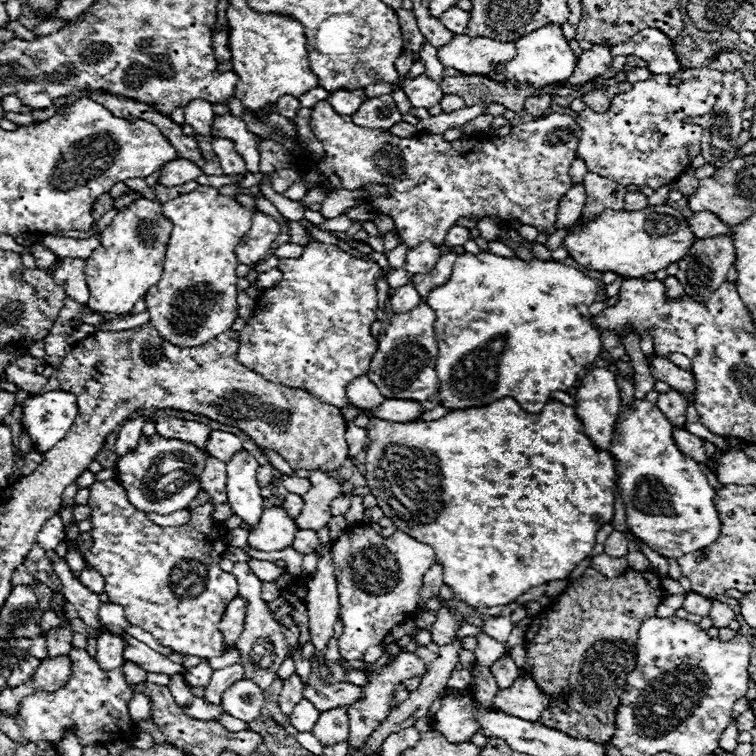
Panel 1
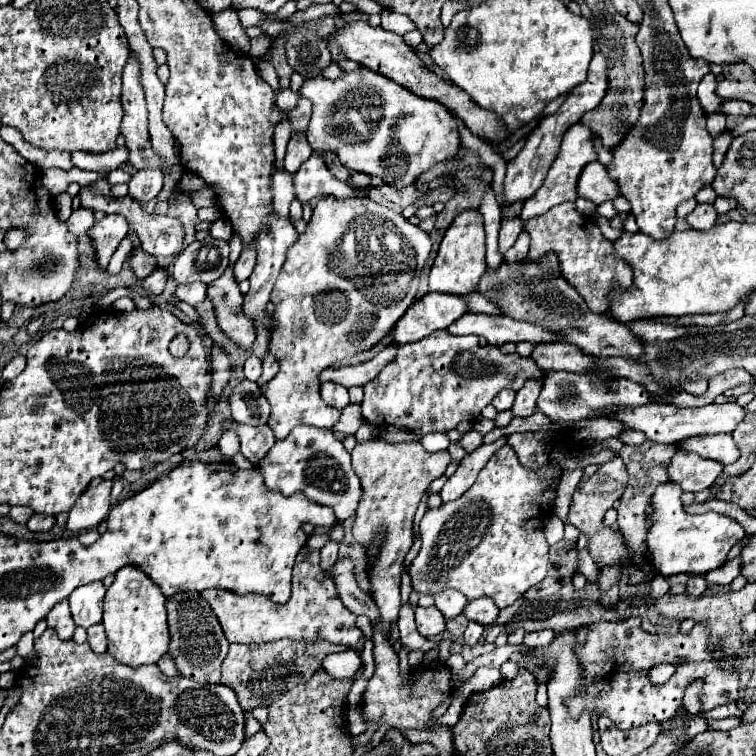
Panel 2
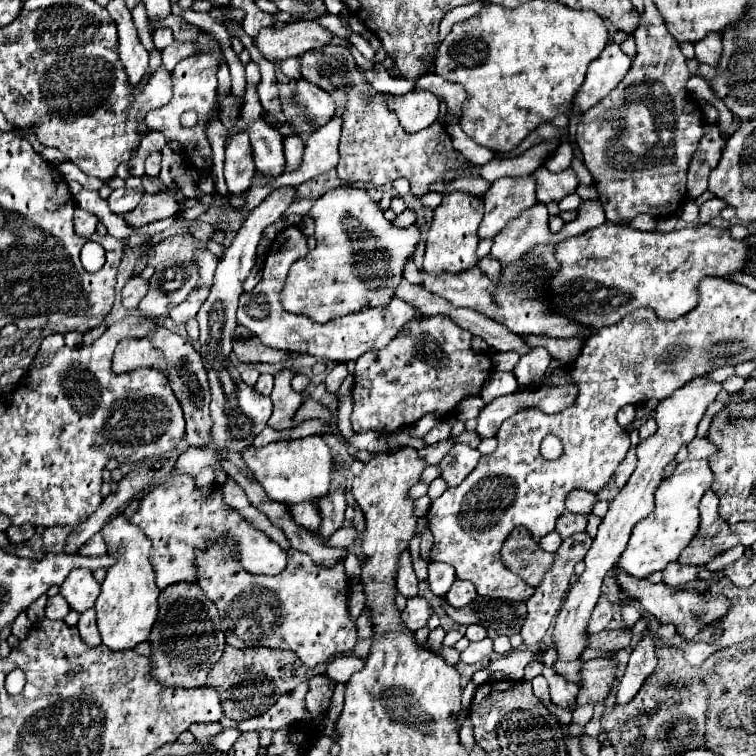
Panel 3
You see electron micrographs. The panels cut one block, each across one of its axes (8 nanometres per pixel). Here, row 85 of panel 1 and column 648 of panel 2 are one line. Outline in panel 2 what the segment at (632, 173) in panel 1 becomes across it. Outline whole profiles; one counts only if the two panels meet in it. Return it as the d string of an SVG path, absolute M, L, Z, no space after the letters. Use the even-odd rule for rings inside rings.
M632 616L626 620L612 620L612 622L596 622L588 626L588 640L586 644L576 650L578 660L584 666L584 684L586 694L576 696L568 700L572 718L578 718L578 714L586 710L600 710L600 714L606 714L614 720L614 724L620 730L638 728L648 722L666 722L672 720L676 710L682 704L682 694L686 684L690 684L696 678L704 678L702 688L702 712L712 710L720 704L736 702L738 698L738 674L734 670L720 668L714 660L712 648L706 644L708 632L704 624L696 624L690 634L674 634L674 636L652 636L642 630L640 618ZM654 664L672 664L676 668L674 676L662 684L654 686L648 680L648 670Z

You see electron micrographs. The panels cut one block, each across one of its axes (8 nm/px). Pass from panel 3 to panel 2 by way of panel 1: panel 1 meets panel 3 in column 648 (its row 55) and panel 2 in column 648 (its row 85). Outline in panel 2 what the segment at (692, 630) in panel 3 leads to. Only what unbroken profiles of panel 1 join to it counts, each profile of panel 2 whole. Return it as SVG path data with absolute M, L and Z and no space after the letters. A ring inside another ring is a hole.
M614 458L614 460L606 462L606 464L602 464L594 476L582 480L576 486L576 492L574 492L572 504L570 504L570 512L568 512L568 524L578 528L582 534L586 534L586 538L588 538L588 552L590 552L590 556L592 556L592 560L596 564L606 564L606 566L622 564L624 566L624 574L628 574L628 578L630 578L630 584L636 586L636 584L654 580L656 574L648 572L642 566L638 566L630 558L628 546L626 546L624 536L620 534L620 530L604 524L604 512L608 508L612 508L612 504L622 496L622 490L626 490L626 482L628 482L628 474L626 474L626 466L624 466L622 458Z

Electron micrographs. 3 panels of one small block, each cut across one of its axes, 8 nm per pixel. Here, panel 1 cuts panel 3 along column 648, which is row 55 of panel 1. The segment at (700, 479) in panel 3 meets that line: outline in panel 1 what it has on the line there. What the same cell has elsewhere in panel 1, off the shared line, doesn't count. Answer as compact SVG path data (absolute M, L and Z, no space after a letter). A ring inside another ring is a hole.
M548 24L544 28L538 28L538 30L530 32L528 36L514 40L514 46L516 46L516 56L512 60L508 60L506 64L498 66L498 72L494 76L498 82L528 84L534 88L564 84L572 76L576 62L578 62L578 58L572 54L572 50L562 34L562 28L558 24Z

